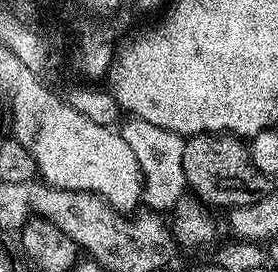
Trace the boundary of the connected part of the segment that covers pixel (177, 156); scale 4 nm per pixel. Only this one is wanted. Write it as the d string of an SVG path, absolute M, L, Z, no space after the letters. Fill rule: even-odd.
M137 117L127 119L130 120L124 125L121 124L120 130L124 141L128 141L132 154L140 165L145 206L155 213L173 212L188 189L184 177L186 139L168 129L160 129L160 125L148 125L148 121L143 119Z

